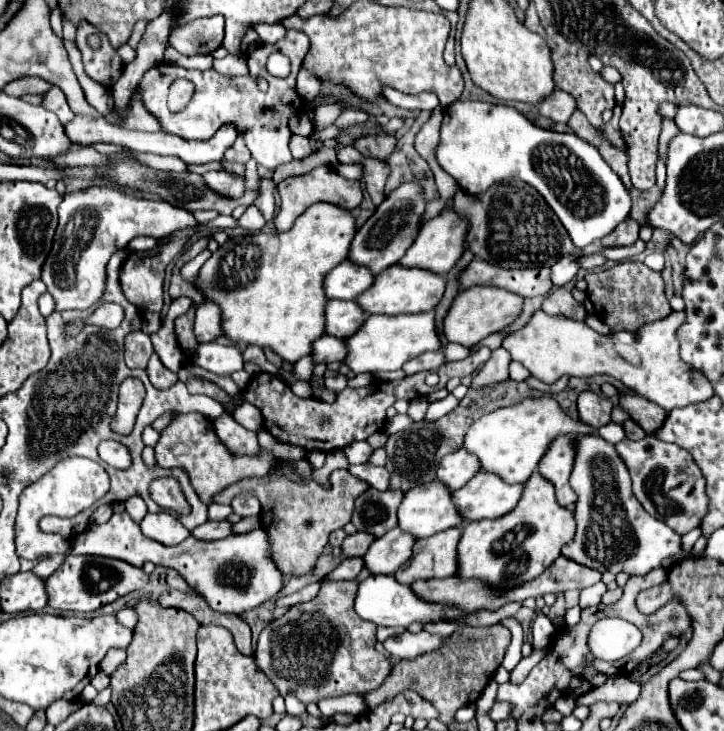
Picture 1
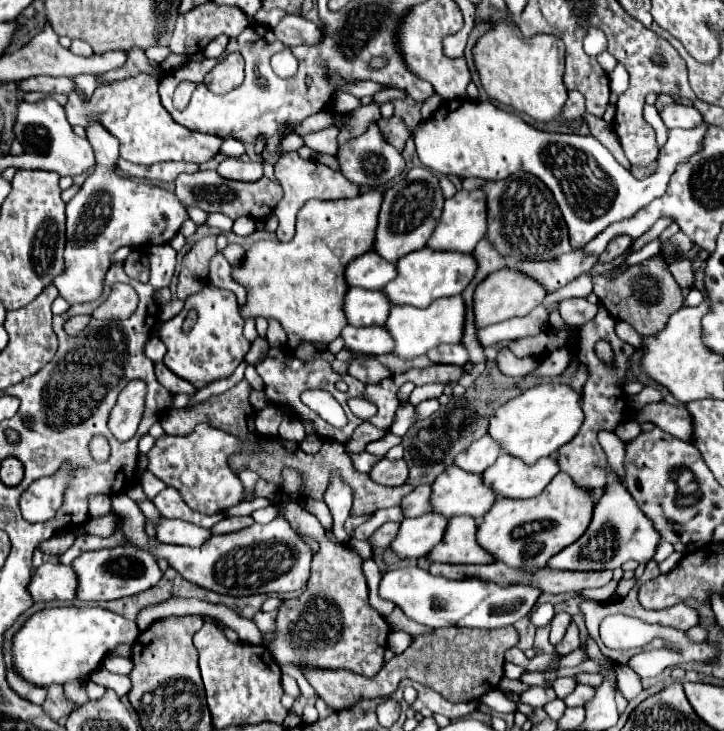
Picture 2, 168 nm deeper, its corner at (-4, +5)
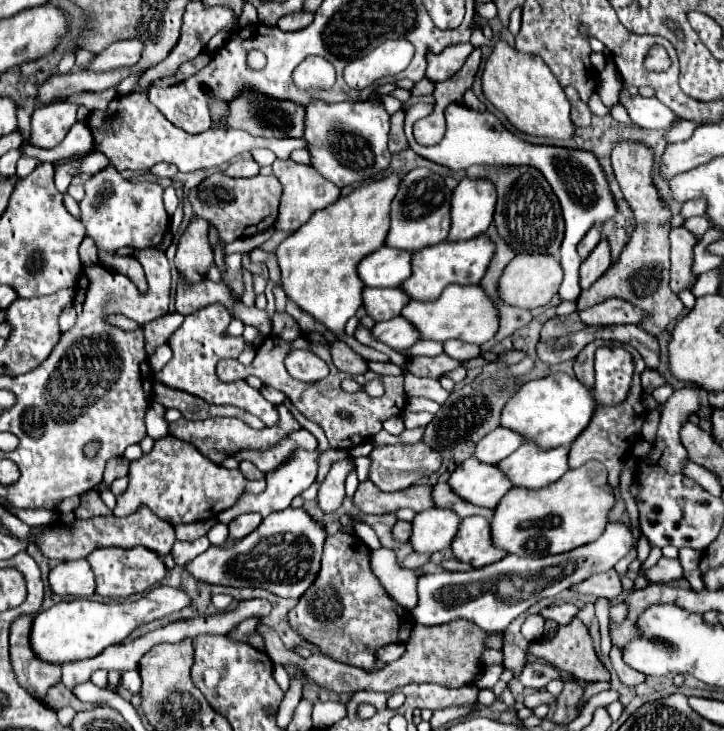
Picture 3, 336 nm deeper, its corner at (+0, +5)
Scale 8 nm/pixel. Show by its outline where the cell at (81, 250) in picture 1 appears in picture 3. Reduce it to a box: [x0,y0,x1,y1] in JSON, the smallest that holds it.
[80,166,170,250]

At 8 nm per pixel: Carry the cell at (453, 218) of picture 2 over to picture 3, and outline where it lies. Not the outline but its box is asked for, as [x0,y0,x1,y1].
[448,178,496,240]

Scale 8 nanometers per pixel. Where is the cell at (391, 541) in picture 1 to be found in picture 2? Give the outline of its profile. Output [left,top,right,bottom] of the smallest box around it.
[390,514,448,558]

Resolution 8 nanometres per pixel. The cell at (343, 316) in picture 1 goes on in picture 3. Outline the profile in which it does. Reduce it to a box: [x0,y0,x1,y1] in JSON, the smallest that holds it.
[364,288,410,322]

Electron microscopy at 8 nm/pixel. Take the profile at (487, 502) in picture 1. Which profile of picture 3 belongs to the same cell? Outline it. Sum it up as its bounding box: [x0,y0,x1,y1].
[498,442,568,488]

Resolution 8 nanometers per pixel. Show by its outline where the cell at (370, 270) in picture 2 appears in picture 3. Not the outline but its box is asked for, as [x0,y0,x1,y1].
[358,246,412,286]

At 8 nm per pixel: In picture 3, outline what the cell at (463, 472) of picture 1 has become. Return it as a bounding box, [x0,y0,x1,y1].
[474,426,526,464]

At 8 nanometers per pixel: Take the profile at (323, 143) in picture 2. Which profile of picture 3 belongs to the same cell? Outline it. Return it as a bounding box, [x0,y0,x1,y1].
[90,94,306,172]

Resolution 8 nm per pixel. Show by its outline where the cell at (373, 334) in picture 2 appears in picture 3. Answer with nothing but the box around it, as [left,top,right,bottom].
[372,316,420,350]

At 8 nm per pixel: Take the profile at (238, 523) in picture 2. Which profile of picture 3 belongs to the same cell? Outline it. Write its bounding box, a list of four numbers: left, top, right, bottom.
[228,512,262,538]

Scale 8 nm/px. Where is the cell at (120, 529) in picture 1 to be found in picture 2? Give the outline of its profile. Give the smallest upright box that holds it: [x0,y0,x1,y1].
[112,494,312,596]

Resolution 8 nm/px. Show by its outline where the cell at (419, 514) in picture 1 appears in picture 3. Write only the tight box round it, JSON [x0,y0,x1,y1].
[448,456,512,508]

